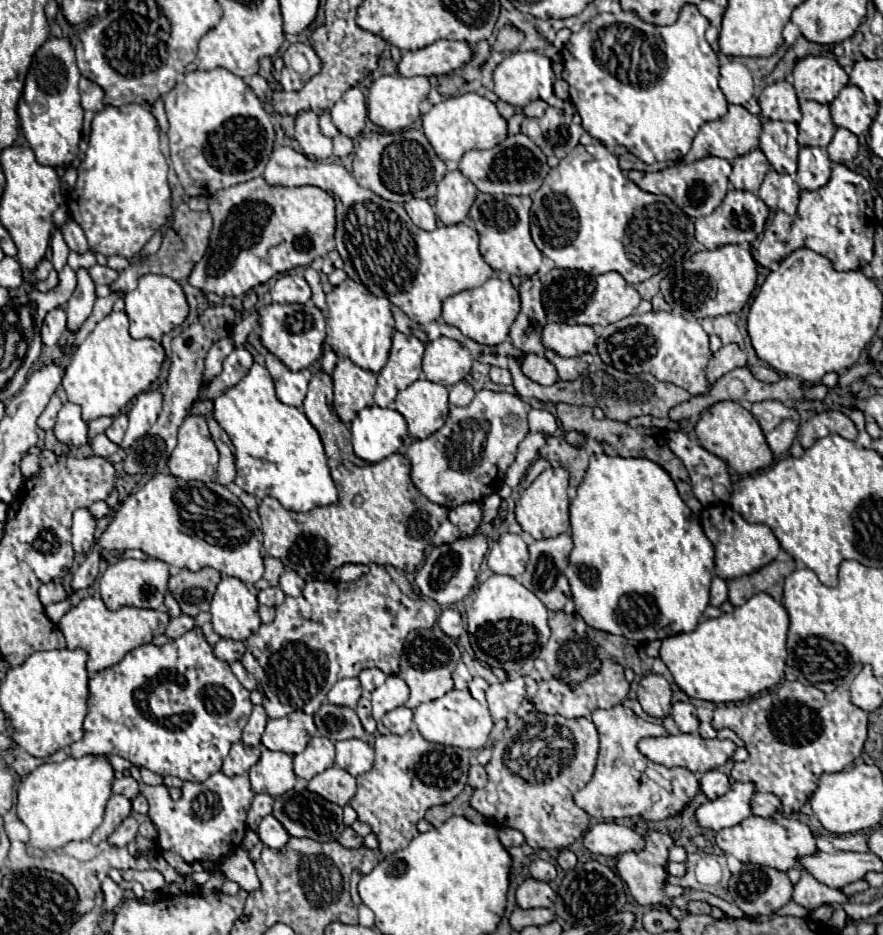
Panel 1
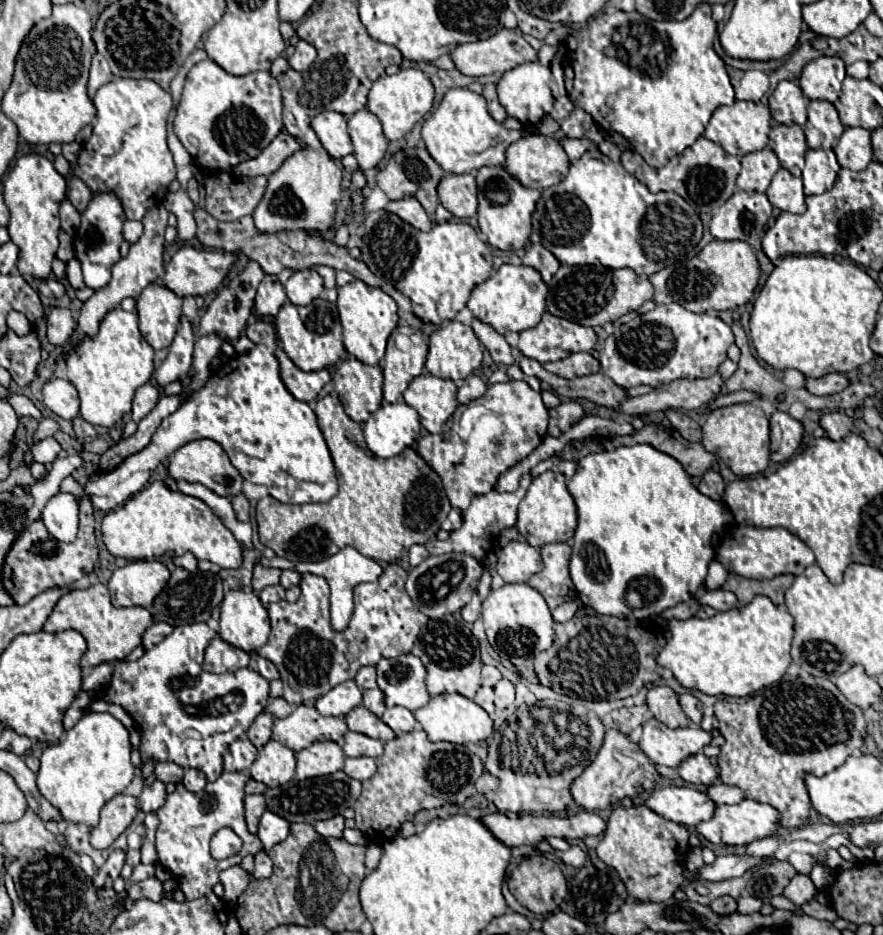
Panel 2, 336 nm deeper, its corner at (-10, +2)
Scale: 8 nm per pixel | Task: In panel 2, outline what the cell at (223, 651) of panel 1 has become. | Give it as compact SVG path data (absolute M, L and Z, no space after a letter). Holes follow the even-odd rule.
M215 637L205 649L205 661L203 661L205 671L227 673L227 671L237 671L247 665L249 665L249 655L243 649L237 649L225 643L221 637Z

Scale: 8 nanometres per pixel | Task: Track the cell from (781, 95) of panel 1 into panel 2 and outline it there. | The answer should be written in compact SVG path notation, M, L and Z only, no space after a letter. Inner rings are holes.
M781 81L773 95L769 97L771 117L783 125L805 125L807 121L807 101L801 87L793 81Z

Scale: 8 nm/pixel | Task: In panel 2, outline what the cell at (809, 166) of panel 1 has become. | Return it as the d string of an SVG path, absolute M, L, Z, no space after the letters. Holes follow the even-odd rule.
M809 149L805 153L805 169L803 169L803 185L805 195L819 195L833 187L840 165L829 165L829 157L823 149Z

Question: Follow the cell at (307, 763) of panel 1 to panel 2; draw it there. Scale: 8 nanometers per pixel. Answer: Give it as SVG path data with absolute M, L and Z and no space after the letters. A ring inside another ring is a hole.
M317 741L311 747L295 753L297 779L311 779L343 769L345 753L335 741Z

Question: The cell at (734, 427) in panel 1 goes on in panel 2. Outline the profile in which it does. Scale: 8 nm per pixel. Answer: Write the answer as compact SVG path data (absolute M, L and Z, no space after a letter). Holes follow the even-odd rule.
M737 403L715 409L703 425L703 447L723 459L723 463L739 477L761 473L769 465L769 419L763 409L753 403Z

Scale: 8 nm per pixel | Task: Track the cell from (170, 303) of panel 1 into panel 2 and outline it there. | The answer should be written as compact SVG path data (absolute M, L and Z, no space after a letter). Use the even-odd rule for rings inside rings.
M157 283L137 297L139 331L155 351L171 345L181 319L181 301L171 289Z

